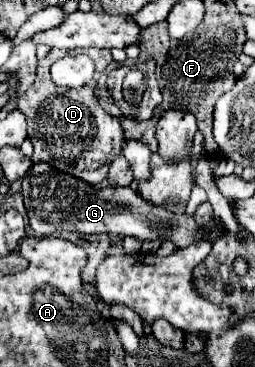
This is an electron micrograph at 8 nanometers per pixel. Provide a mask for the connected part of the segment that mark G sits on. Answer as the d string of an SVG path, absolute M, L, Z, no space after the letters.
M45 162L33 164L29 176L25 176L23 198L29 216L29 224L37 236L59 236L61 232L79 232L79 234L109 234L109 236L131 236L139 242L161 240L173 242L177 248L187 248L203 240L203 230L195 222L195 210L199 204L207 202L203 188L195 186L191 200L183 214L173 214L161 206L147 202L131 186L93 186L81 178L69 176L51 168Z

